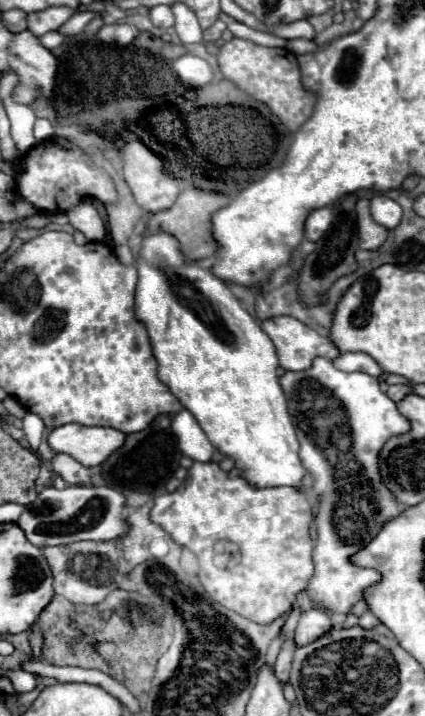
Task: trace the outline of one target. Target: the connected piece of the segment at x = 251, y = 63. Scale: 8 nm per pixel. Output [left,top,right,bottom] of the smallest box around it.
[219,37,315,133]

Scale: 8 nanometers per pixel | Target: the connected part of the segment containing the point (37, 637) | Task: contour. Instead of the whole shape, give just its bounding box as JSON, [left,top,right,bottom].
[29,631,45,659]

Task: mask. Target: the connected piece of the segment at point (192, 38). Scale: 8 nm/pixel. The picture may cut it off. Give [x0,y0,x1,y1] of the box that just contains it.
[173,3,203,43]

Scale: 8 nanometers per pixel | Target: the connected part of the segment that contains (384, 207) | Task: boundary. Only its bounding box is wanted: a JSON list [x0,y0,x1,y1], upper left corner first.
[371,195,401,229]

